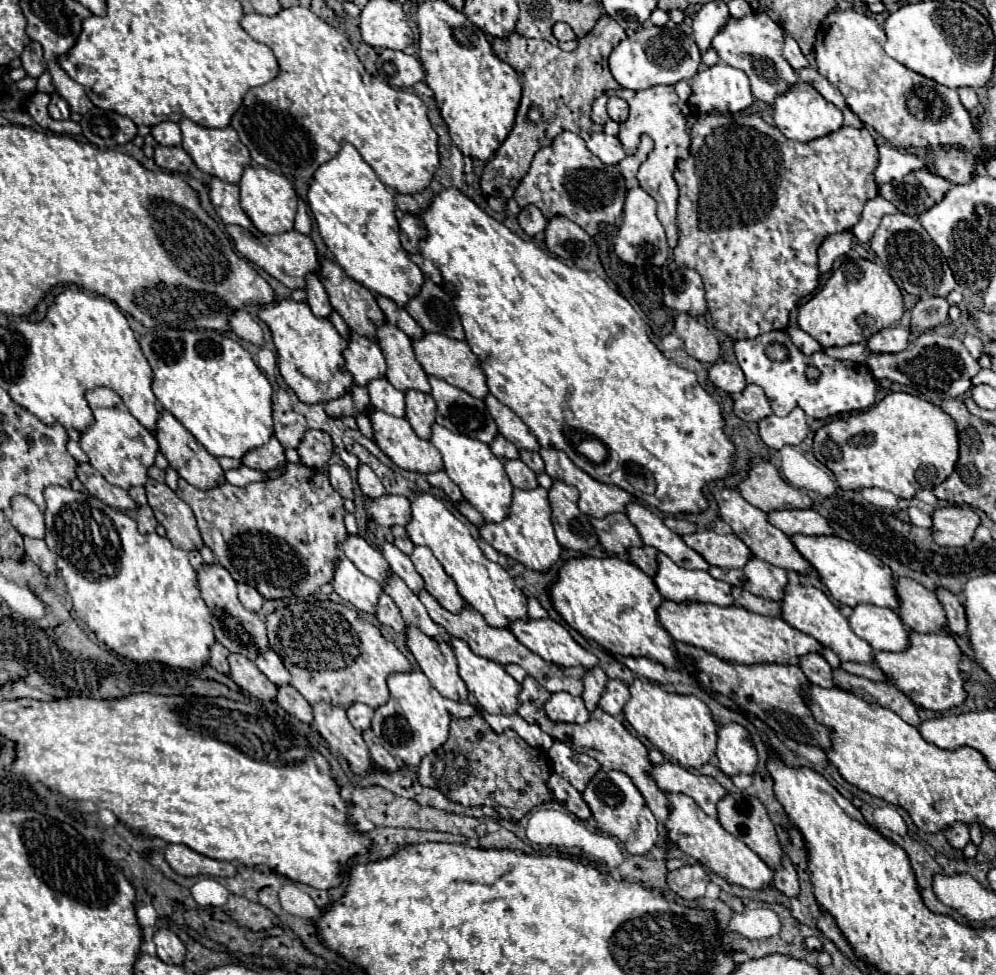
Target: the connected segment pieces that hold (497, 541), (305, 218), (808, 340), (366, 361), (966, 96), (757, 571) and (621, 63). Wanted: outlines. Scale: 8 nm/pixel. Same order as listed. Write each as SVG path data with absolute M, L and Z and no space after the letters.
M543 487L531 491L515 489L509 517L501 523L485 523L479 533L497 553L507 555L533 571L549 571L561 557L561 545L557 543L551 523L551 503L547 499L547 489Z
M301 198L298 202L295 231L299 231L299 233L309 233L309 231L311 231L311 215L309 215L308 205Z
M789 327L787 333L789 333L789 337L793 339L793 343L795 343L805 355L813 355L813 353L817 353L817 351L823 351L823 347L821 347L813 337L809 337L803 329L799 329L799 327Z
M351 333L351 341L343 357L345 357L347 369L355 379L355 385L367 385L371 379L385 377L385 371L387 371L385 357L379 345L375 345L367 337Z
M961 87L961 89L959 89L959 97L961 97L961 103L965 105L965 109L969 109L969 111L979 105L977 93L975 93L971 87Z
M753 557L745 569L721 569L711 567L709 573L715 579L727 581L729 585L741 587L753 595L759 595L763 599L781 601L787 587L787 571L775 565L769 565L767 561L761 561Z
M645 27L633 37L623 39L609 55L609 67L615 81L625 89L649 89L655 85L675 85L677 81L691 79L701 63L699 47L691 37L675 27Z

